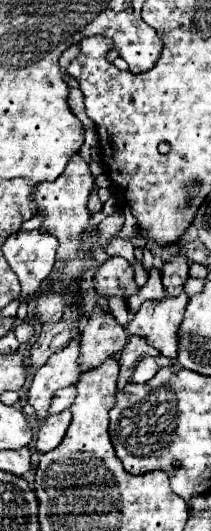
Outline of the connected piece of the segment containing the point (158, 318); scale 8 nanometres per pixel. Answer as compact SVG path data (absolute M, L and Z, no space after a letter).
M184 292L180 296L164 296L164 300L158 302L144 302L126 330L144 336L160 354L176 362L176 334L186 304L188 296Z

